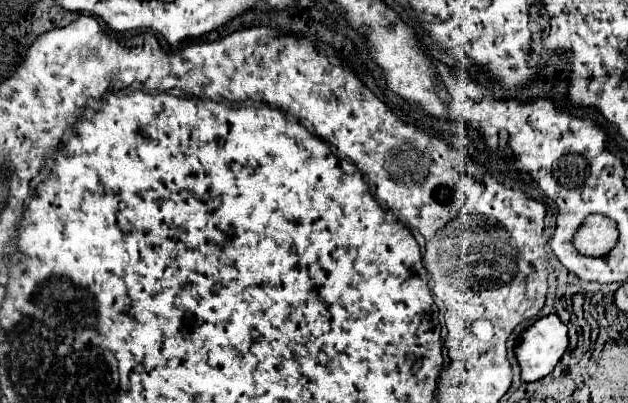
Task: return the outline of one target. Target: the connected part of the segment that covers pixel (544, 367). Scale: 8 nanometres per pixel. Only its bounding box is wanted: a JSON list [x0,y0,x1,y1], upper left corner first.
[516,314,568,382]

